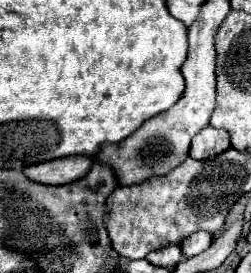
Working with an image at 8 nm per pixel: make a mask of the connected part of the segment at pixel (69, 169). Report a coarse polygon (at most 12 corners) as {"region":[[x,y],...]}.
{"region":[[77,155],[27,167],[43,185],[65,185],[85,177],[93,157]]}

